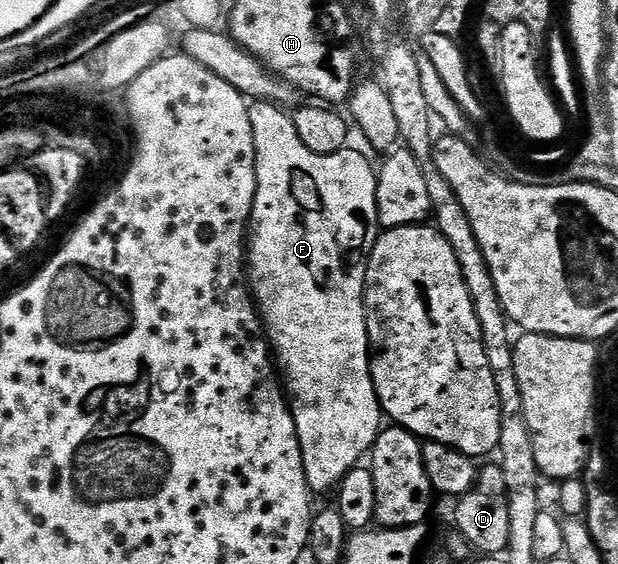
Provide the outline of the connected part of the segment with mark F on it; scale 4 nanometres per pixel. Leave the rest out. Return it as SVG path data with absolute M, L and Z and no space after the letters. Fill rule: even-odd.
M254 102L250 104L250 117L256 146L256 198L252 206L248 229L248 287L258 309L268 347L276 361L277 371L284 381L290 411L294 413L300 454L304 458L306 481L311 493L318 494L318 492L328 491L329 488L330 491L337 489L343 478L353 468L357 468L363 463L364 457L373 449L376 438L384 427L382 405L378 403L374 379L370 373L372 345L366 325L366 267L374 249L374 243L378 241L380 235L378 211L376 210L378 177L375 165L370 165L354 149L354 146L347 146L336 154L327 156L321 156L308 150L308 146L304 146L304 142L300 142L300 134L296 134L293 115L285 107L269 102Z

